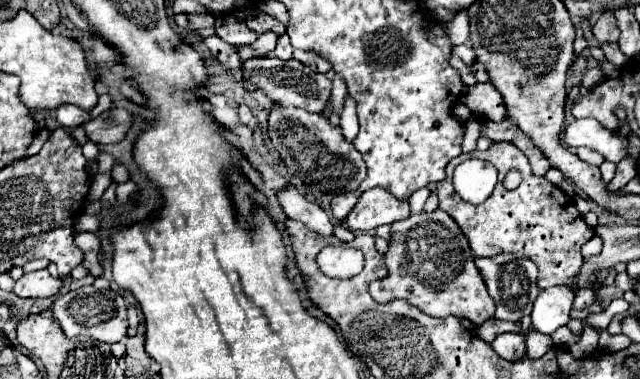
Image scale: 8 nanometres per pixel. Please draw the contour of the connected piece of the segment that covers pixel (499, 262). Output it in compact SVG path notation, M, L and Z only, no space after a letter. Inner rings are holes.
M503 252L503 254L497 254L495 258L475 258L475 266L479 268L479 272L487 284L487 290L489 290L491 298L495 300L495 306L497 306L495 318L497 320L517 322L523 316L531 314L531 308L539 294L539 288L535 284L537 282L537 266L529 258Z

